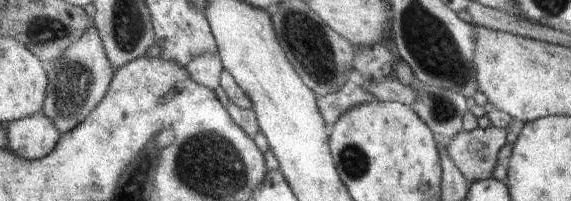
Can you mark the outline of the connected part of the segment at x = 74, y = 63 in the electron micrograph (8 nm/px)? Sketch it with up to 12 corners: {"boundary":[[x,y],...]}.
{"boundary":[[98,26],[49,70],[44,113],[67,134],[116,79]]}

